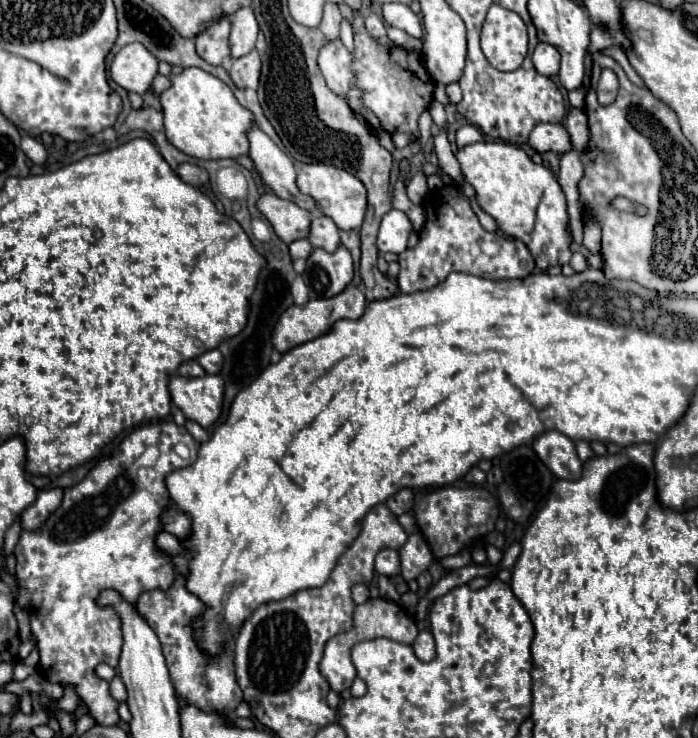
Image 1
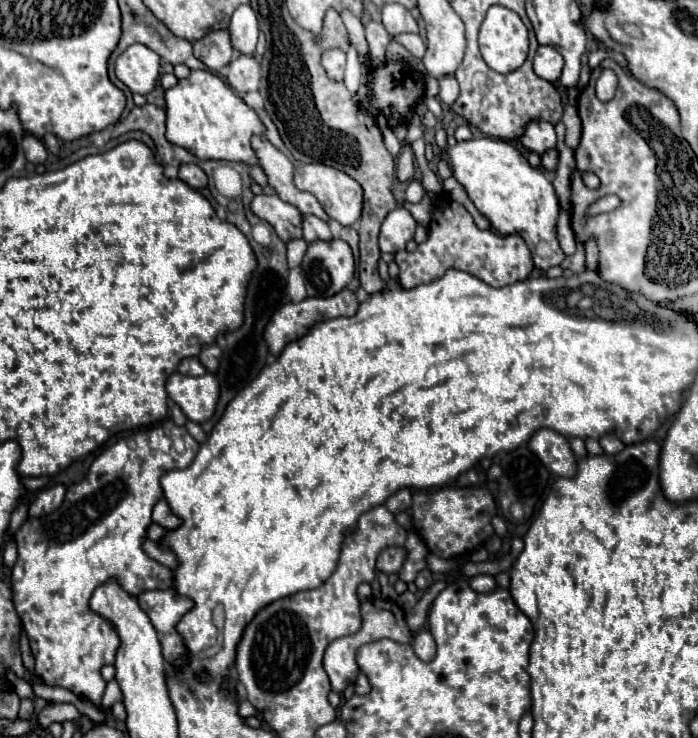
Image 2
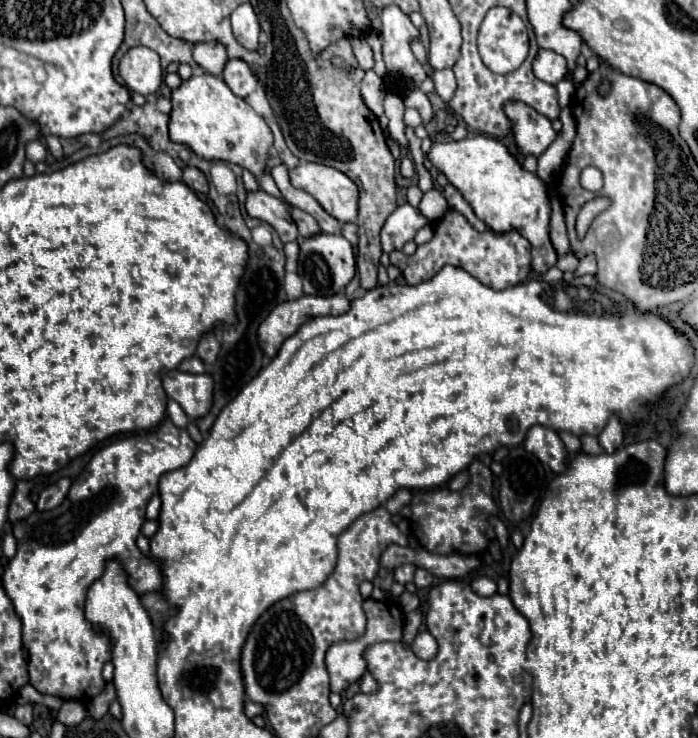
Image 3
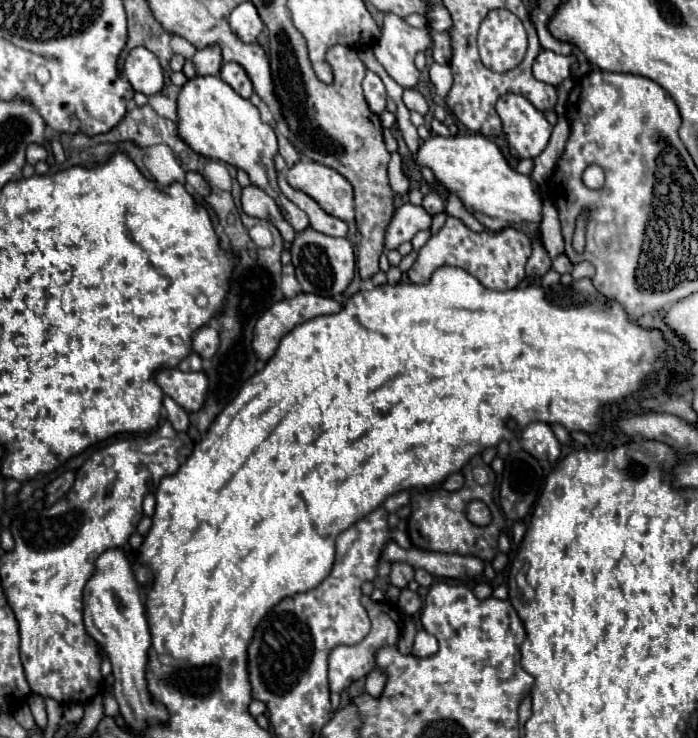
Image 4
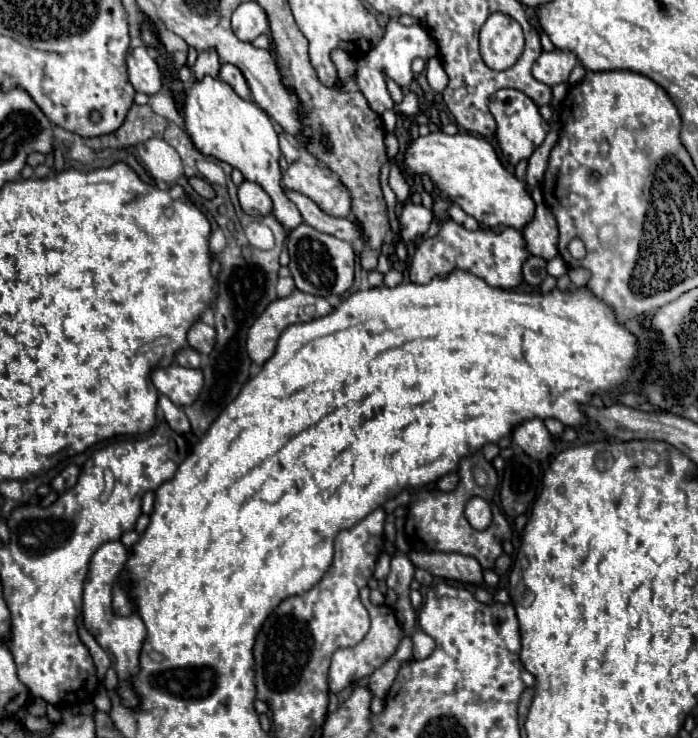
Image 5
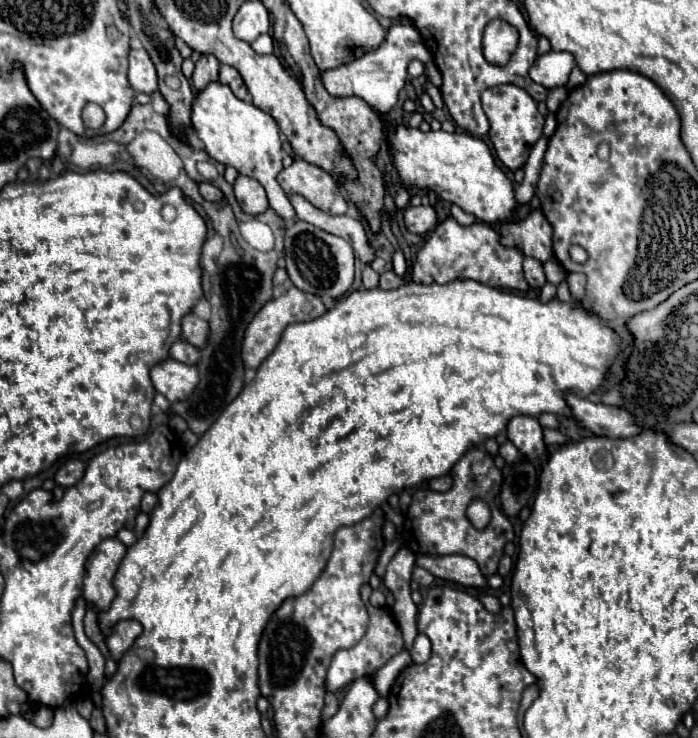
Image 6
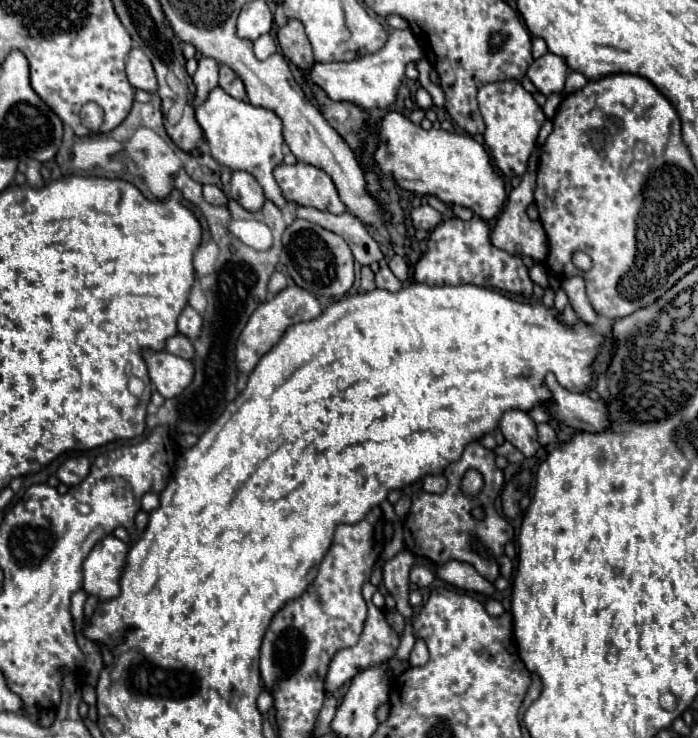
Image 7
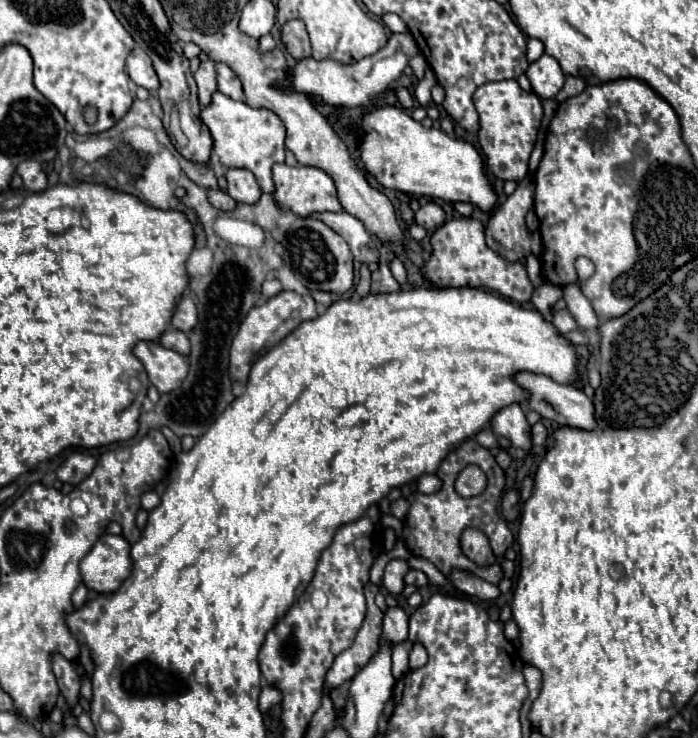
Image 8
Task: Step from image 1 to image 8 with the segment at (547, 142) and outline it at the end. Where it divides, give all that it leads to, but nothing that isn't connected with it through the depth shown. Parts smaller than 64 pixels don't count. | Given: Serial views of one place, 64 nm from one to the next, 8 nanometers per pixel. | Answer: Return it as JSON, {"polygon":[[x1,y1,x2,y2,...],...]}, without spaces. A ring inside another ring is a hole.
{"polygon":[[502,80,502,82,486,82,480,88,476,88,474,106,480,116,478,142,482,154,486,156,484,164,488,174,500,180,514,180,514,182,524,180,542,120,540,98,534,92,522,90,516,80],[536,118,538,118,538,130,534,130]]}

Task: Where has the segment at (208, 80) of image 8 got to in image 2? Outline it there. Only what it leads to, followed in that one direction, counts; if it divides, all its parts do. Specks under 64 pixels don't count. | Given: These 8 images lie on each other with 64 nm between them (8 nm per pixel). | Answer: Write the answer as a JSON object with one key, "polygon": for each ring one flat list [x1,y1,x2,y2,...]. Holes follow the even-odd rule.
{"polygon":[[226,30,210,32,206,34,206,38,194,42,194,56,202,60,212,72,220,72,230,62,232,52,234,48,230,44,230,36]]}

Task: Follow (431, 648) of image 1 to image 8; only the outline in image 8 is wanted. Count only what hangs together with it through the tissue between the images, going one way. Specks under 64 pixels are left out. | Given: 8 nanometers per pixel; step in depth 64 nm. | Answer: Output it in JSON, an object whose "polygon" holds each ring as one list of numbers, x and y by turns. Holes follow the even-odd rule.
{"polygon":[[414,642,412,650,410,650,410,660,408,662,410,662,410,670,416,670,416,668,420,668,420,666,424,666,428,662,426,650,424,650,424,646,420,642]]}

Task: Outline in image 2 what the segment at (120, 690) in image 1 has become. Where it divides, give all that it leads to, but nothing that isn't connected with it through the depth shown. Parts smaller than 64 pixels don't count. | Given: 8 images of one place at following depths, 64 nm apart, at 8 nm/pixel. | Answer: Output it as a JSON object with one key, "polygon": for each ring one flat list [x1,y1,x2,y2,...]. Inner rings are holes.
{"polygon":[[112,680,112,682,108,682,108,686,106,686,106,692,104,692,104,696,102,696,102,702,100,702,100,708,102,710,108,710,114,702,118,702,122,696,120,696,122,692,120,692,120,688,118,688,118,684]]}

